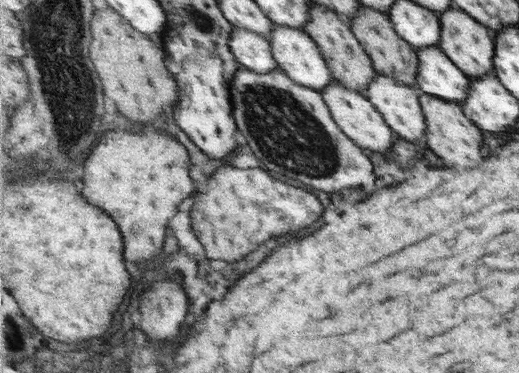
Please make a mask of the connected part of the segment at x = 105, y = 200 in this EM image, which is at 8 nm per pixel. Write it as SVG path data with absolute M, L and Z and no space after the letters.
M108 131L100 139L100 145L92 149L92 157L86 161L86 175L84 175L84 195L92 205L104 207L108 215L116 217L116 223L120 225L124 233L124 243L126 243L126 257L130 261L142 263L151 261L156 253L162 251L168 223L170 219L178 213L178 207L184 199L188 199L194 191L194 179L190 177L190 155L188 149L176 141L170 133L166 131Z

